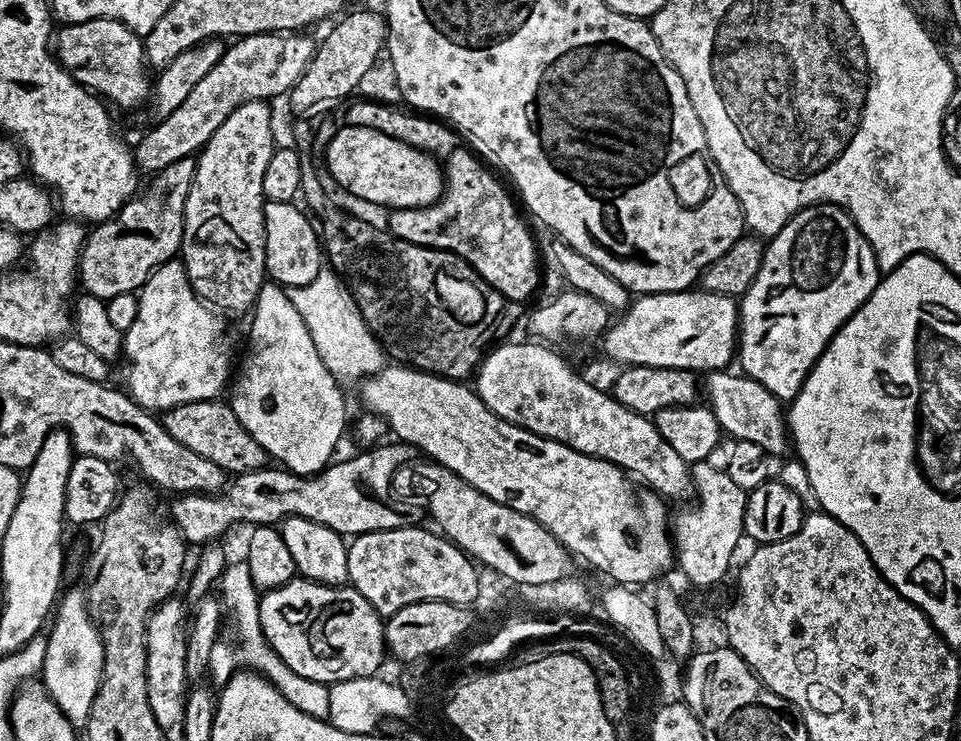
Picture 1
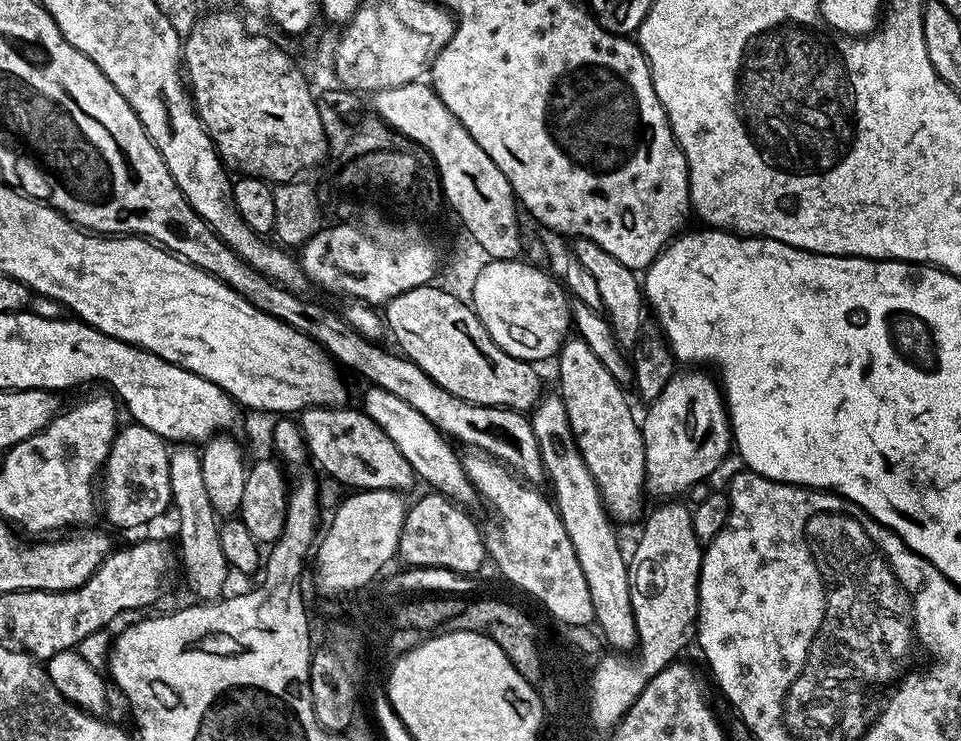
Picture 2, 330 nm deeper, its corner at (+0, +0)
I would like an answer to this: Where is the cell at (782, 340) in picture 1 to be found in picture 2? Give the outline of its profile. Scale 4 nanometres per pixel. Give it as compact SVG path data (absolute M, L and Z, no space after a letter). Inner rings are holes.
M677 370L673 372L666 390L658 394L647 405L648 413L642 416L644 449L646 450L647 491L656 498L680 498L687 488L700 484L728 456L728 448L733 447L732 425L728 418L728 405L724 399L721 385L711 380L704 370Z

